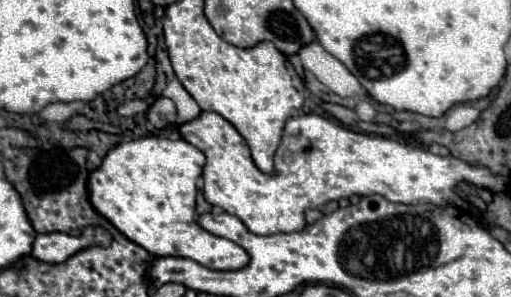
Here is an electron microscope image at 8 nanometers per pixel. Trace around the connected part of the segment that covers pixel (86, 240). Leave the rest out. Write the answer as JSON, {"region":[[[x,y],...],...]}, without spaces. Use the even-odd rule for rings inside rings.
{"region":[[[95,227],[85,228],[80,235],[70,236],[62,232],[37,234],[31,255],[42,262],[58,264],[68,260],[72,254],[94,244]]]}

